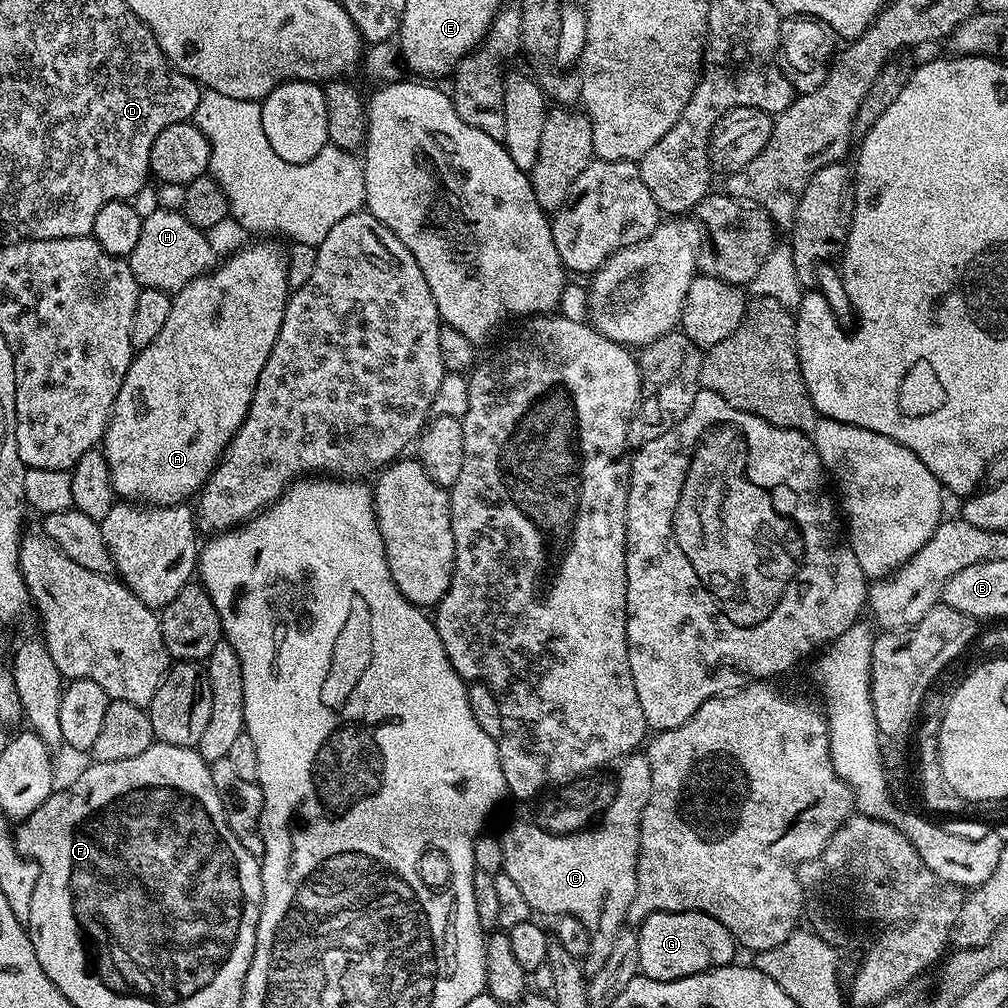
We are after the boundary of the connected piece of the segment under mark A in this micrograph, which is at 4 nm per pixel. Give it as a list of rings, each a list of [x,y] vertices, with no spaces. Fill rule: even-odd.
[[[264,238],[256,243],[260,244],[250,245],[249,243],[240,248],[239,251],[229,255],[219,266],[207,272],[205,276],[194,278],[194,282],[190,282],[182,291],[175,293],[172,296],[170,315],[166,317],[166,323],[162,325],[158,338],[154,338],[150,346],[139,349],[133,355],[132,365],[124,375],[122,390],[118,390],[118,398],[114,398],[114,406],[112,413],[108,415],[108,425],[104,430],[102,441],[102,451],[110,466],[110,482],[114,486],[117,497],[128,502],[139,502],[149,506],[183,504],[191,501],[208,481],[210,474],[216,469],[216,464],[224,457],[224,451],[228,449],[228,445],[236,436],[236,431],[242,426],[252,405],[254,386],[258,386],[258,374],[262,374],[262,366],[266,366],[266,358],[270,358],[270,350],[274,350],[274,342],[282,330],[282,318],[290,295],[288,257],[285,249],[283,247],[280,249],[276,245],[279,243],[272,238]]]

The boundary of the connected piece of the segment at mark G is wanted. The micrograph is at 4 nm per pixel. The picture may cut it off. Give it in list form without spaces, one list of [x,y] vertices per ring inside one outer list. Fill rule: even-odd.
[[[655,912],[641,922],[636,937],[638,938],[640,971],[643,976],[651,980],[670,982],[678,978],[693,976],[699,972],[708,972],[712,968],[722,968],[737,959],[738,945],[730,934],[730,930],[726,930],[722,922],[701,912]]]

